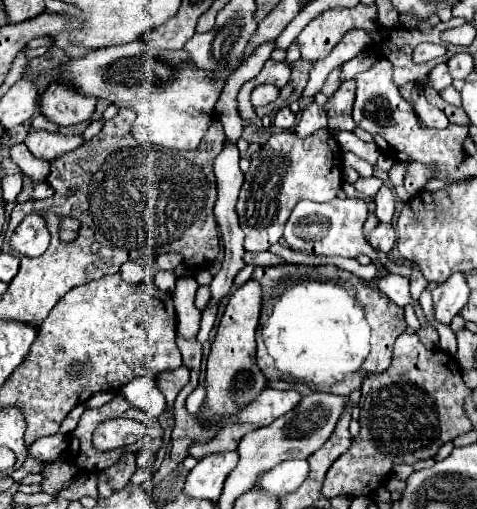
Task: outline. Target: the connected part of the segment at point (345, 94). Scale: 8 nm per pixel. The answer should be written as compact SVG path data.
M345 81L341 87L335 91L333 97L325 103L325 111L329 115L329 129L343 129L343 131L353 131L355 123L351 119L351 109L355 101L355 81Z

